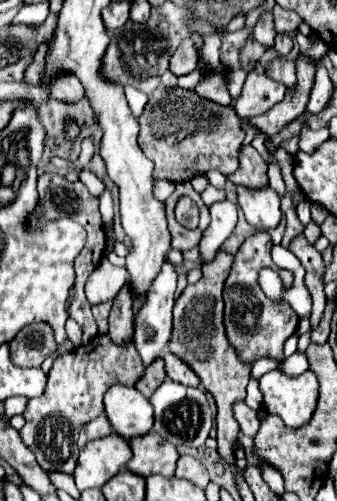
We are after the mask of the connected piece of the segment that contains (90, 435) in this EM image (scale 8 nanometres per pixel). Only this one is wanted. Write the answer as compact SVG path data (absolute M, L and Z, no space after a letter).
M103 414L103 416L99 416L99 418L95 418L95 420L91 420L91 422L87 422L87 424L83 426L83 430L81 430L81 434L79 434L79 438L77 440L77 446L79 448L83 448L89 440L109 436L111 432L113 432L113 428L111 428L111 424L109 424L107 416Z

